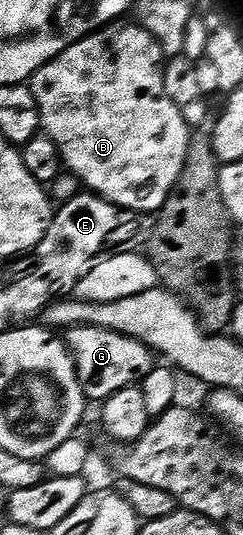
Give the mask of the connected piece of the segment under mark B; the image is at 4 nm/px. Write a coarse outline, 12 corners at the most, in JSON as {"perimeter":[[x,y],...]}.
{"perimeter":[[119,20],[28,85],[87,191],[147,216],[192,128]]}

